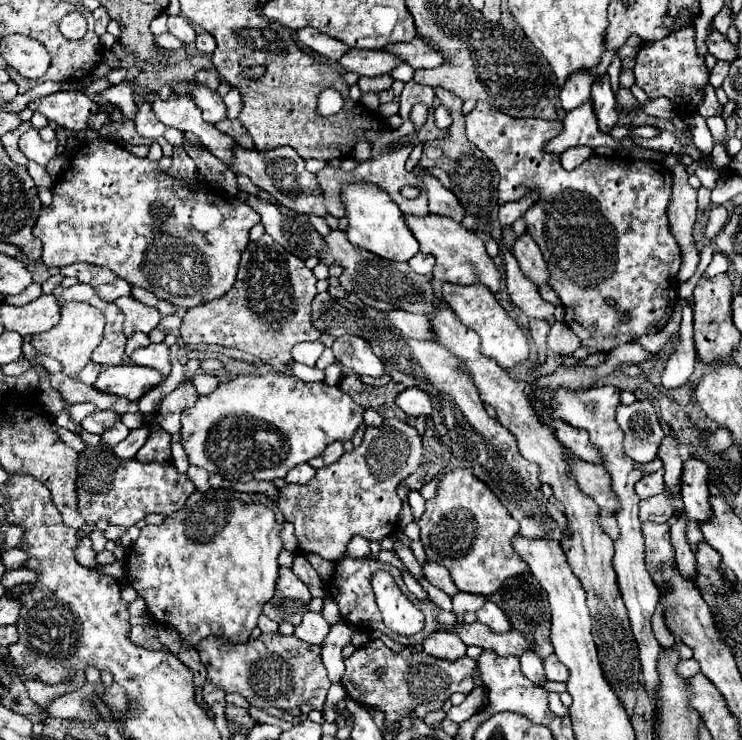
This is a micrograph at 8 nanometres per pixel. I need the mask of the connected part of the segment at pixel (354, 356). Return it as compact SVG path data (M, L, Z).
M339 336L333 344L333 354L347 370L359 376L381 376L385 370L367 340L359 336Z

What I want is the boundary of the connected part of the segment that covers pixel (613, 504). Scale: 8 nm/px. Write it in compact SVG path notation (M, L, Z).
M571 458L567 460L567 468L571 468L571 476L575 476L579 490L591 496L599 504L599 508L607 512L619 510L619 502L611 492L611 478L601 464L589 464L581 462L579 458Z

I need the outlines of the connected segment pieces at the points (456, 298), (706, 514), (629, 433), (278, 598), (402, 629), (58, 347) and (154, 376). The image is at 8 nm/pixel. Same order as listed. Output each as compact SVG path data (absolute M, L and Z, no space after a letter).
M443 284L443 300L453 308L457 318L463 322L463 326L475 330L481 336L481 352L489 358L497 360L501 368L513 368L515 364L521 364L529 356L529 342L523 334L523 330L517 326L513 318L507 316L503 306L495 300L493 292L487 286L475 284L475 286L455 286L455 284Z
M689 458L681 476L681 500L683 510L689 520L703 522L711 520L711 504L709 504L709 482L707 482L709 466L701 460Z
M637 400L631 406L617 408L617 424L625 432L625 452L639 464L649 464L657 456L657 448L663 440L663 428L659 416L649 400Z
M279 568L275 596L265 604L263 614L277 624L289 622L293 626L301 624L303 614L309 612L311 594L307 586L291 572L291 568Z
M379 570L372 574L371 585L383 622L389 630L401 636L413 636L423 630L423 612L397 588L389 572Z
M67 302L61 306L61 320L55 328L49 332L43 332L39 336L33 336L33 346L41 354L49 354L51 358L59 360L63 364L63 372L71 378L77 378L77 372L85 368L85 364L91 360L91 352L101 344L103 340L103 312L99 312L95 306L87 302Z
M121 364L121 366L107 366L99 378L95 380L95 388L101 392L109 392L115 396L123 396L127 400L141 398L147 390L157 386L163 380L159 372L153 368Z

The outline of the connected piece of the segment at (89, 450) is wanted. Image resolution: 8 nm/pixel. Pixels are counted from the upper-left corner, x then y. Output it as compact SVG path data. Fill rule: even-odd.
M87 446L77 460L79 512L91 526L101 518L105 518L109 524L135 526L151 512L169 516L183 508L195 490L197 488L187 474L179 474L173 464L143 464L135 458L119 460L113 450L105 446Z

